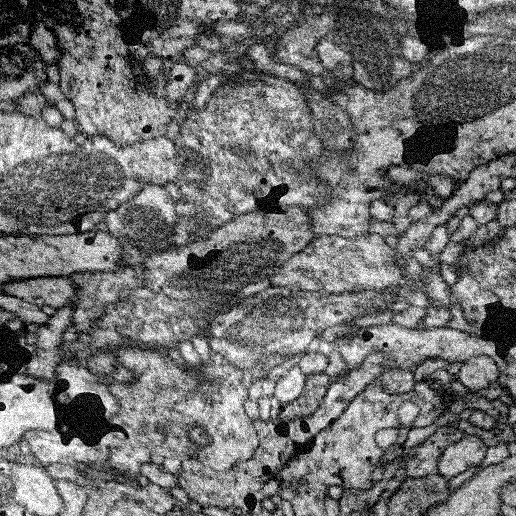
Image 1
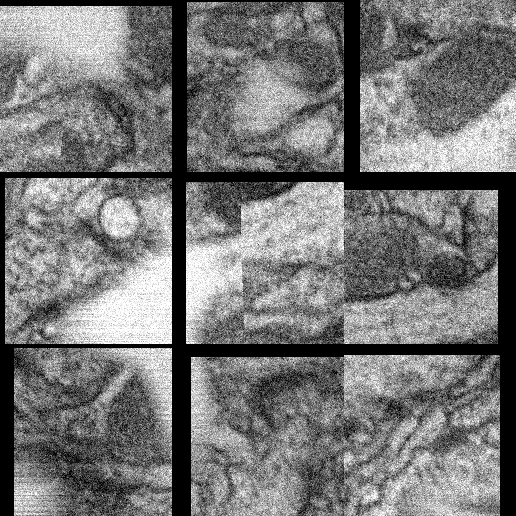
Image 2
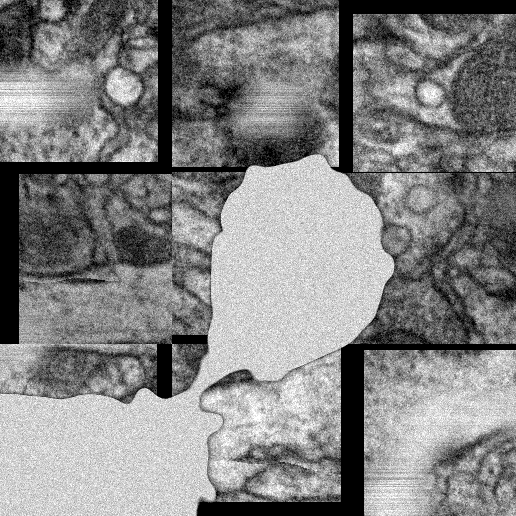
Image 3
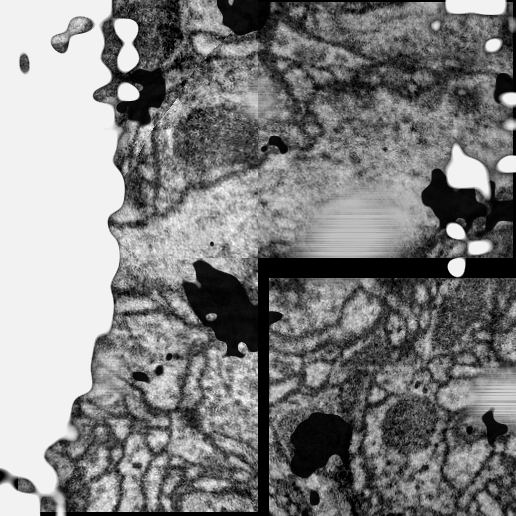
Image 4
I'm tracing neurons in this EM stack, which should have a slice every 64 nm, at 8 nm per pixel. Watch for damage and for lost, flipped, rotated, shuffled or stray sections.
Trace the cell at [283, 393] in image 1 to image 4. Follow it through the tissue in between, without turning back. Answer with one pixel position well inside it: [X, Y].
[277, 365]

